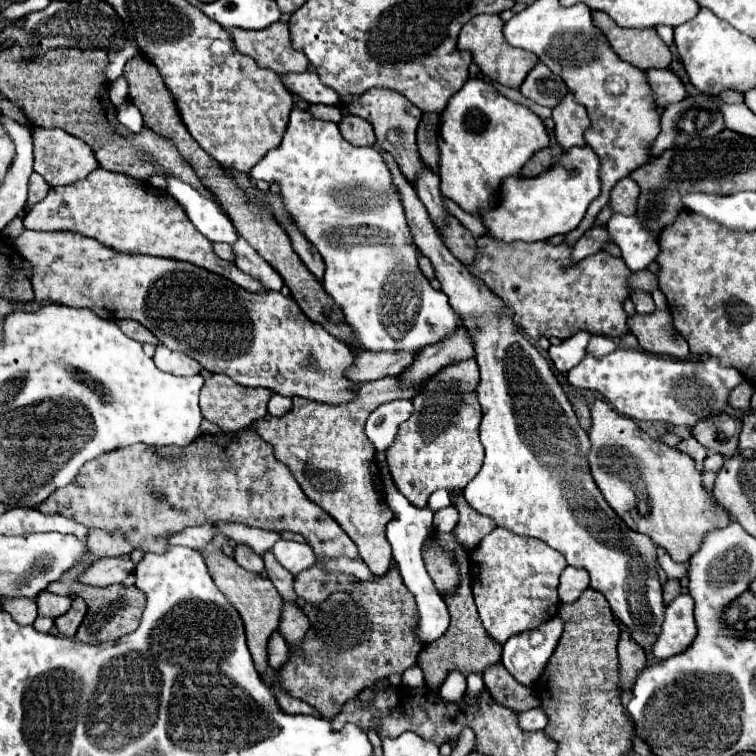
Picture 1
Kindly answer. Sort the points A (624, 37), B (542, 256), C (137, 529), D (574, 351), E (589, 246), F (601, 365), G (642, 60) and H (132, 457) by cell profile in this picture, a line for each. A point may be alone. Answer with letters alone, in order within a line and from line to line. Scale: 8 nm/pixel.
A G
B
C H
D
E
F

